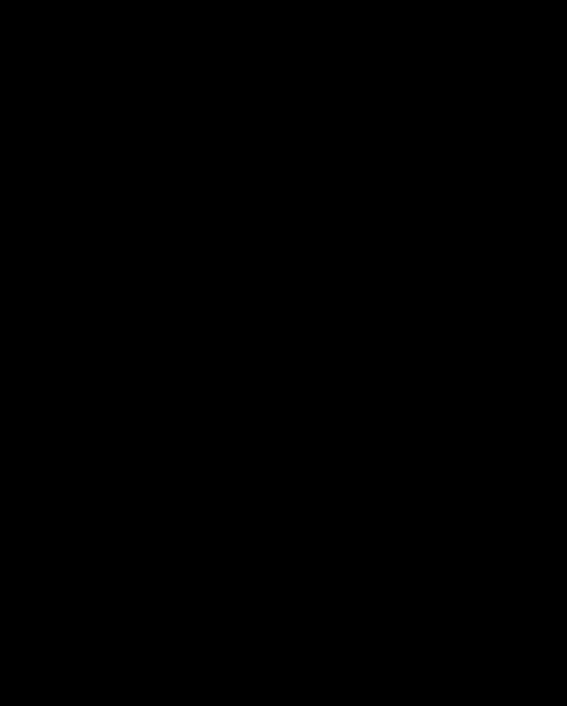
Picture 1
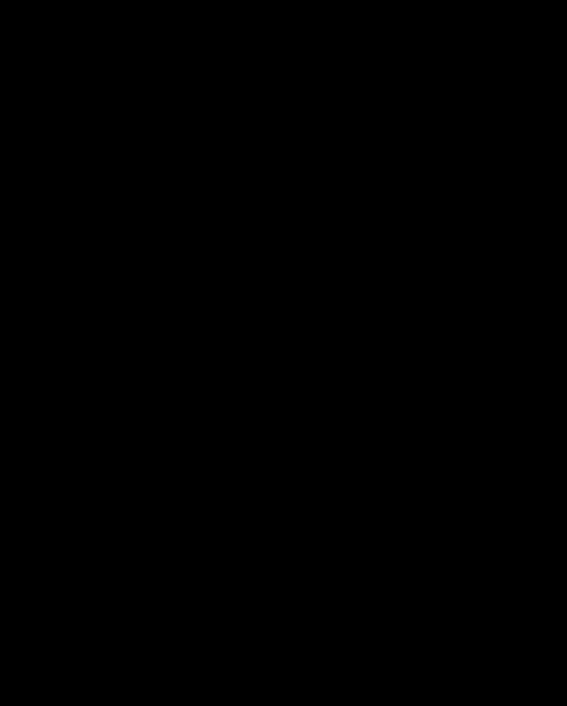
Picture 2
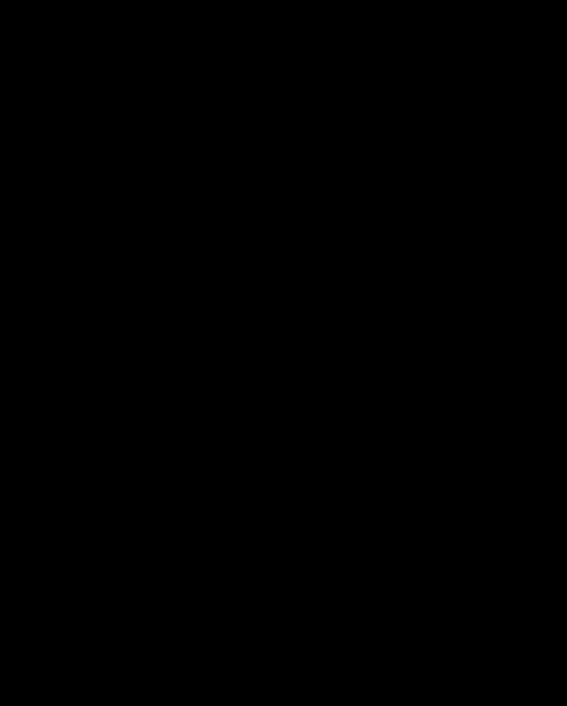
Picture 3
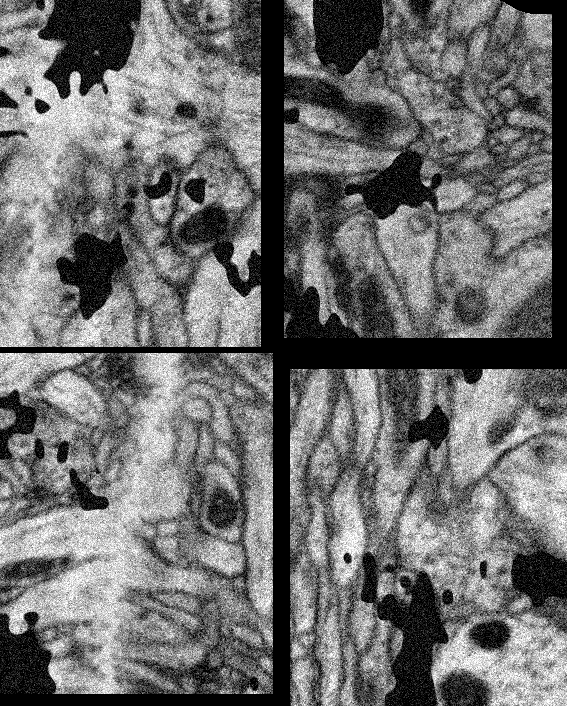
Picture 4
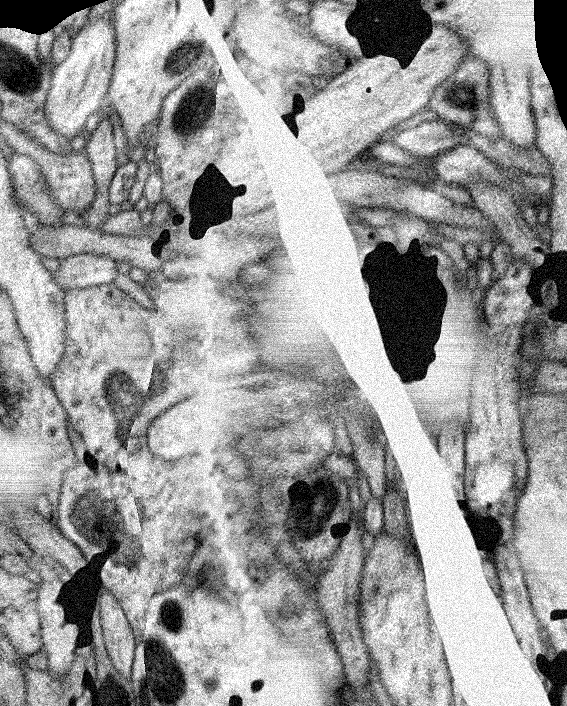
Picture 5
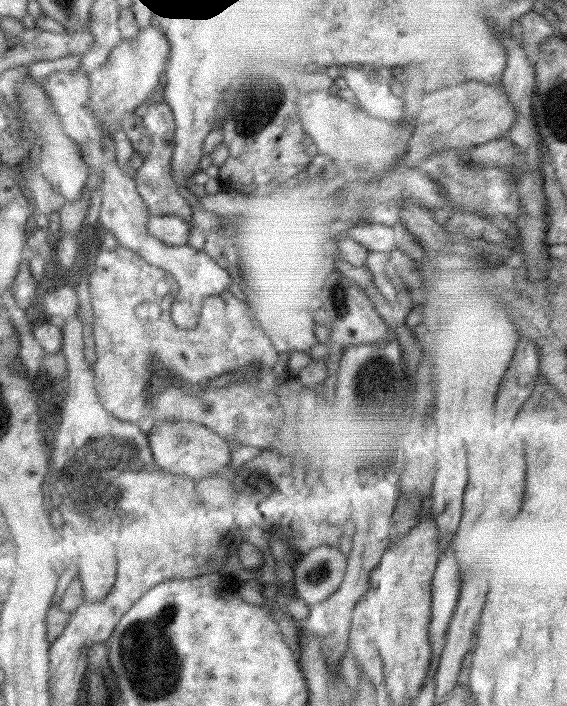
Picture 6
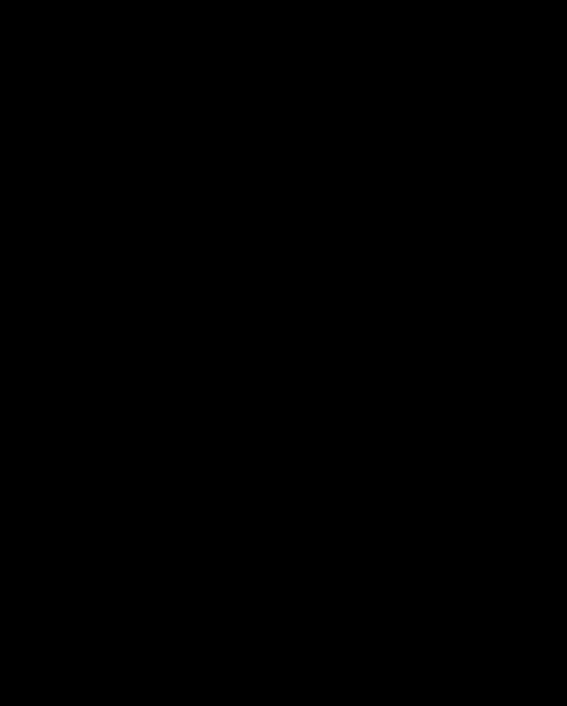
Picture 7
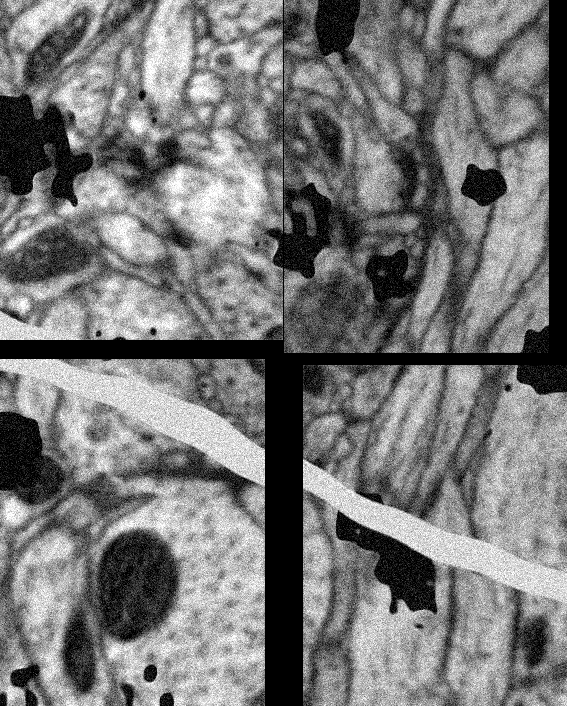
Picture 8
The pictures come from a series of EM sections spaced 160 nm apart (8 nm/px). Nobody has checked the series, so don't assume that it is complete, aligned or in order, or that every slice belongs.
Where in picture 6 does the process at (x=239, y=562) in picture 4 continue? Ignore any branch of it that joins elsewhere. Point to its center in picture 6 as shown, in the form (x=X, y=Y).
(x=377, y=238)

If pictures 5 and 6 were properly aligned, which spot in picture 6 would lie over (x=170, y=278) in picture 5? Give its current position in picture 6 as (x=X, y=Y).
(x=224, y=289)

